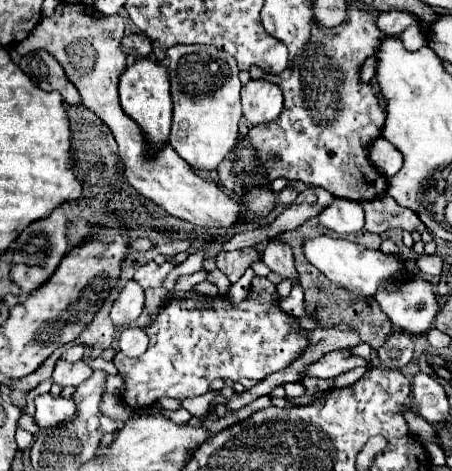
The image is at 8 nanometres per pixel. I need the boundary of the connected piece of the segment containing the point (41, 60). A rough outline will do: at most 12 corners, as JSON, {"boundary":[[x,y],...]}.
{"boundary":[[46,51],[26,53],[20,69],[40,89],[80,103],[76,87]]}

